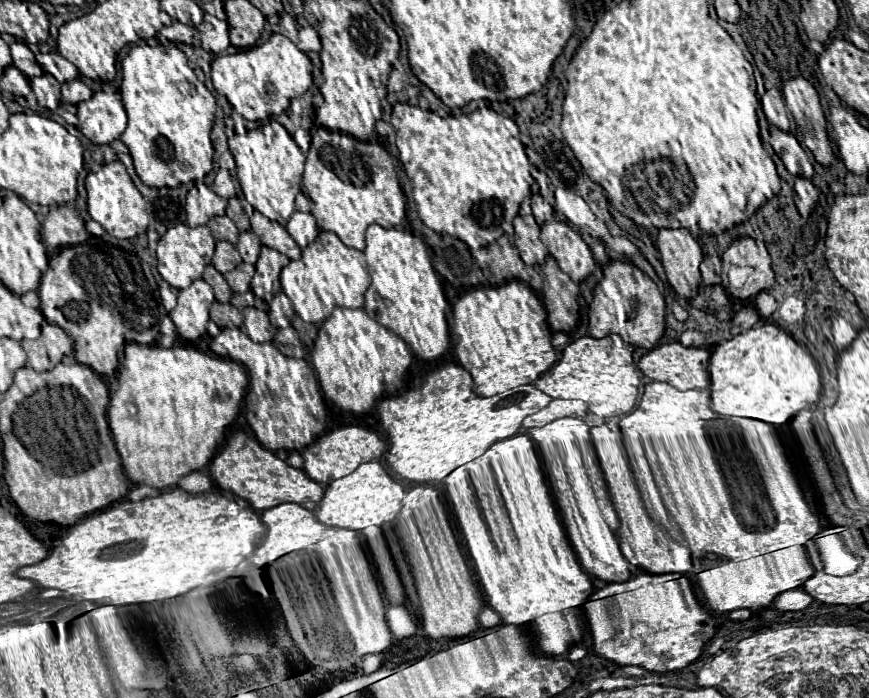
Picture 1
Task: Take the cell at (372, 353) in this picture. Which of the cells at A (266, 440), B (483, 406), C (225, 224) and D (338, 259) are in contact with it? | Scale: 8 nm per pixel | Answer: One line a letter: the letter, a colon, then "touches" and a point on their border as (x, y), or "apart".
A: touches (318, 380)
B: touches (383, 398)
C: apart
D: touches (338, 307)

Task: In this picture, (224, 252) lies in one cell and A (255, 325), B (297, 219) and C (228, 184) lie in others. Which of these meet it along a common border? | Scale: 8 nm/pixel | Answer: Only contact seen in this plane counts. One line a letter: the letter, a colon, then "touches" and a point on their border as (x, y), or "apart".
A: apart
B: apart
C: apart

